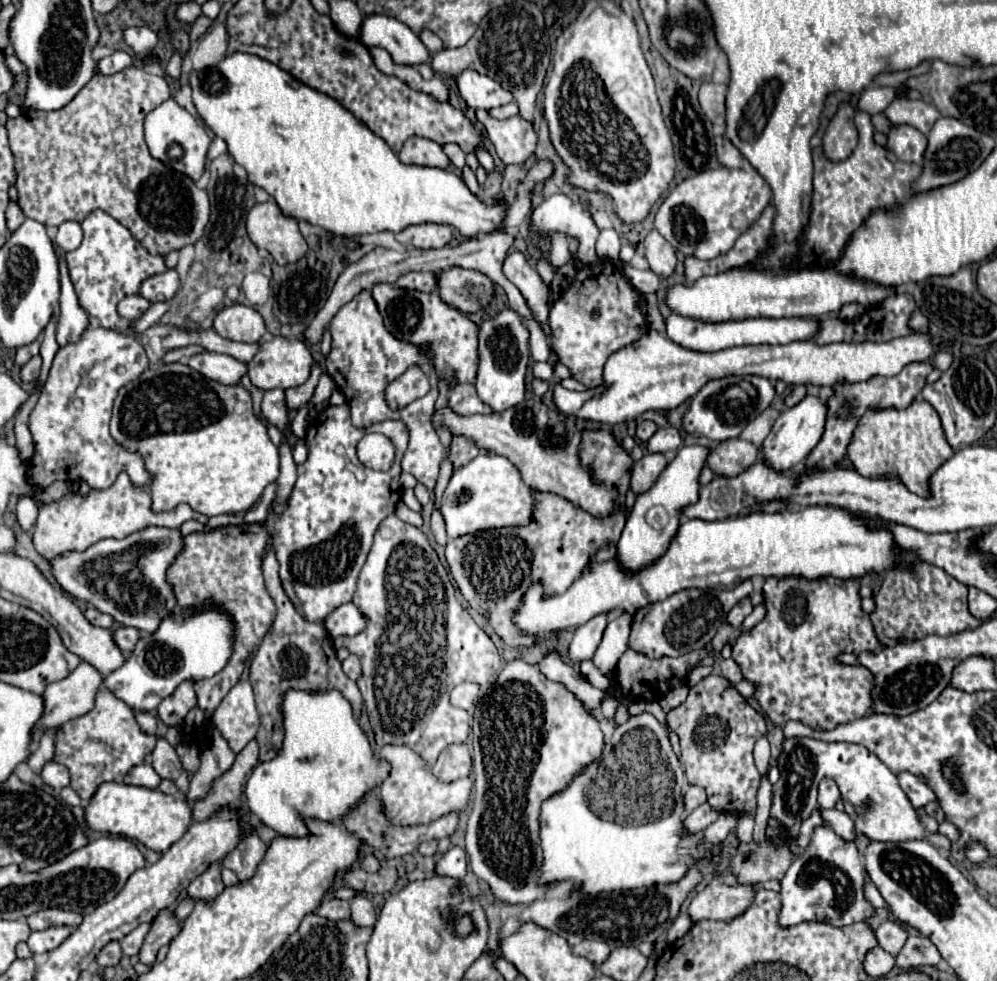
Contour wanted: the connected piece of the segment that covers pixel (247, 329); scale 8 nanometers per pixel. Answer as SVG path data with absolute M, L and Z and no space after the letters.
M244 304L222 308L214 318L214 330L234 342L258 342L266 334L266 326L258 310Z

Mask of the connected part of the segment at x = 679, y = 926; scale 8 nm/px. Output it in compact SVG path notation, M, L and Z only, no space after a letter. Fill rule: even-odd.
M680 912L680 916L674 920L674 924L672 924L670 930L668 930L668 936L666 936L668 944L672 944L672 942L678 940L680 936L684 936L692 926L694 926L694 920L692 920L686 912Z

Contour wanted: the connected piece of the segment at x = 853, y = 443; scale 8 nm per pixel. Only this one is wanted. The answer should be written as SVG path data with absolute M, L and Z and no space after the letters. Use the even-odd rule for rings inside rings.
M914 400L904 410L870 408L858 420L854 436L848 444L848 458L862 476L900 476L908 490L918 496L928 494L930 474L952 454L954 450L944 438L938 412L926 400Z

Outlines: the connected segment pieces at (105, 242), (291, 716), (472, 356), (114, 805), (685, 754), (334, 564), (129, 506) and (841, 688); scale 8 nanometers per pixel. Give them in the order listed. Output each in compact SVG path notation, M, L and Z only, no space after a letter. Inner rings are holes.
M92 212L84 222L84 240L80 248L66 254L70 278L80 300L80 306L88 312L90 318L96 318L102 328L114 330L120 320L116 306L128 294L138 294L140 284L160 272L166 272L168 266L164 256L148 254L138 240L132 238L128 228L124 228L118 220L108 216L106 212Z
M288 690L282 696L284 744L276 758L260 762L246 782L250 812L282 836L308 836L306 820L340 822L358 802L388 778L390 764L376 756L354 718L352 704L338 690Z
M374 284L372 288L372 298L378 304L378 310L384 318L386 328L398 338L398 340L406 340L412 344L420 344L420 346L428 346L434 354L434 368L438 372L438 376L454 376L454 384L458 382L474 382L476 378L476 366L478 366L478 340L476 340L476 332L478 326L474 322L470 322L470 318L460 312L458 308L446 304L438 292L416 292L416 290L406 290L406 288L396 288L394 284Z
M106 782L90 798L86 806L86 822L98 832L110 832L142 842L154 852L166 852L174 842L178 842L194 820L194 810L184 798L162 794L160 790L150 790L142 786L128 786Z
M718 674L700 680L690 688L686 702L668 712L668 724L680 738L680 760L688 782L706 790L712 808L722 812L748 812L756 808L760 774L752 750L756 740L766 736L766 718L742 698L730 680Z
M348 404L328 406L308 426L306 446L308 460L298 466L298 480L288 508L280 516L270 510L264 526L272 534L284 590L292 598L294 588L306 620L322 622L338 606L352 600L358 574L372 548L374 532L380 520L396 510L402 496L398 476L402 454L408 448L408 428L402 420L386 420L374 428L360 430L350 420ZM364 432L382 432L396 446L396 460L388 472L376 472L360 464L356 444Z
M121 472L114 484L106 492L90 492L88 498L82 498L78 494L68 494L56 504L40 506L38 524L34 528L34 548L36 552L52 562L56 556L62 556L64 552L84 552L92 544L104 540L104 538L124 538L132 532L140 532L148 526L166 526L166 528L178 528L186 520L198 520L202 524L208 522L208 518L192 508L188 504L180 504L178 508L170 512L152 512L152 496L146 488L132 486L128 475Z
M766 578L764 584L764 606L766 618L752 630L742 634L732 646L732 658L740 666L746 680L756 684L754 698L760 702L766 716L776 724L784 726L786 720L800 720L812 728L832 730L838 724L870 716L870 690L872 674L863 666L850 666L836 662L840 652L860 654L864 650L878 652L882 646L874 634L870 616L860 606L858 580L802 580L802 578Z

